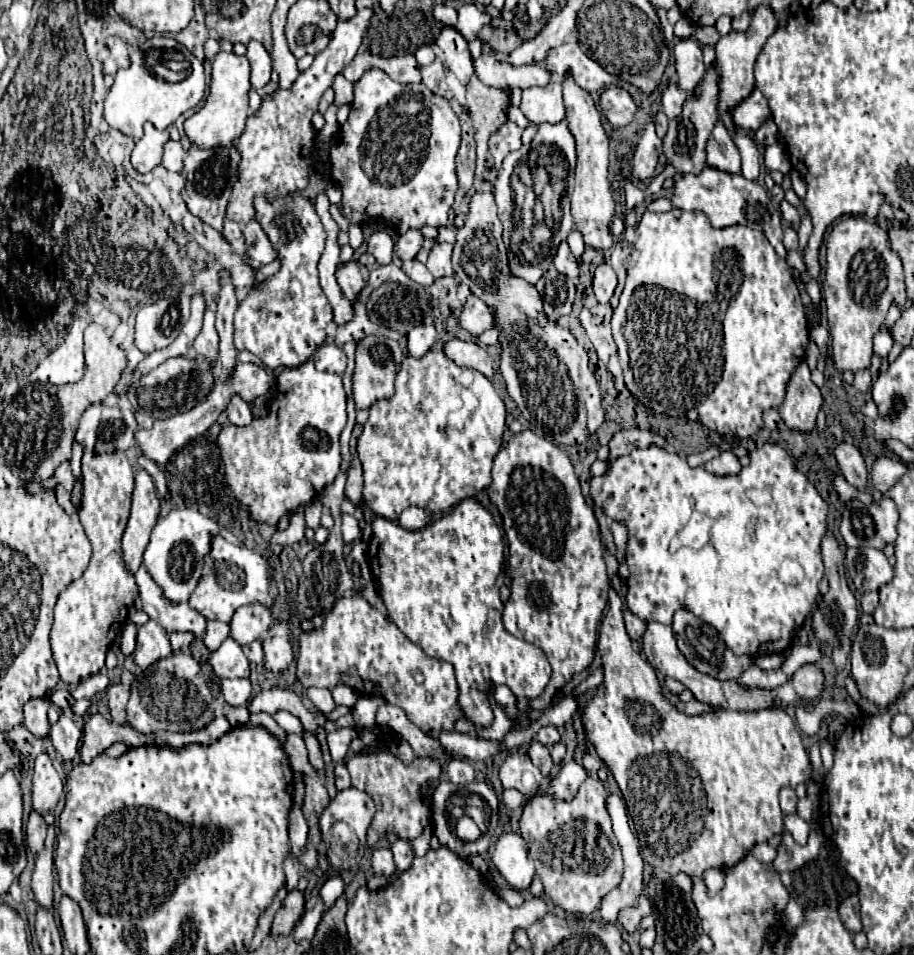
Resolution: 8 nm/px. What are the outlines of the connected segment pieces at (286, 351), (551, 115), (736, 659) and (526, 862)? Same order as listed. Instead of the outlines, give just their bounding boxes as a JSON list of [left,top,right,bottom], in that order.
[[234,192,332,368],[520,80,566,124],[672,608,752,680],[492,832,534,890]]

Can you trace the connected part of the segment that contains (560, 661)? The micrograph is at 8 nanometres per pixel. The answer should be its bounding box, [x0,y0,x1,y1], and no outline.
[488,430,608,710]

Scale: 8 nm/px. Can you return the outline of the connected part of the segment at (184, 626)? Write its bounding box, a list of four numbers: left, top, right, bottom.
[134,564,206,636]

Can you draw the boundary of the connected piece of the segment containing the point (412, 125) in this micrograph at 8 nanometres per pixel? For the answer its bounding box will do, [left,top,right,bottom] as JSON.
[330,70,460,234]

